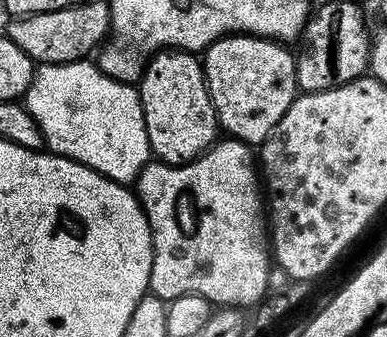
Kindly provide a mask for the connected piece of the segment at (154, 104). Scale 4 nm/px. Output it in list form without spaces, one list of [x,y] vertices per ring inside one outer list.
[[[172,48],[156,51],[145,63],[139,93],[143,120],[147,124],[147,140],[154,159],[166,162],[168,166],[182,166],[204,154],[218,141],[217,113],[205,83],[202,59],[196,53]]]

